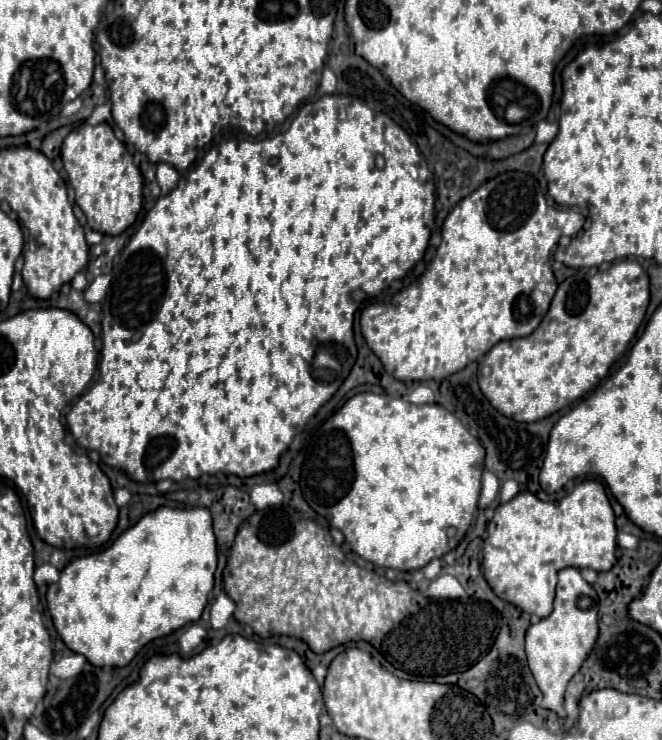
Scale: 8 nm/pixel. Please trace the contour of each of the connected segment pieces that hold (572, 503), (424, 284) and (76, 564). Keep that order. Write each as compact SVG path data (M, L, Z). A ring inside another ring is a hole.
M596 479L580 481L560 501L540 501L534 493L522 491L496 507L486 531L482 569L488 585L500 599L540 619L552 611L556 573L562 567L608 571L616 563L614 511L602 483Z
M512 171L486 181L448 213L442 225L442 243L418 281L396 293L390 303L370 303L362 309L360 327L368 347L398 381L440 381L488 353L498 341L530 335L540 325L556 293L548 251L561 236L576 235L582 225L584 215L550 207L540 183L526 173Z
M158 507L150 513L146 513L136 525L128 527L126 531L122 531L114 543L110 543L108 547L90 553L90 555L82 555L72 559L62 571L60 571L60 579L56 583L52 583L46 591L46 601L48 601L48 611L52 615L54 627L58 629L62 641L76 653L82 653L92 665L96 667L124 667L132 661L132 657L152 639L156 637L164 637L168 633L172 633L174 629L180 629L186 623L194 623L200 619L202 609L208 603L208 595L212 591L214 585L214 571L216 571L216 537L212 531L212 515L206 507L192 507L192 509L176 509L176 507Z

